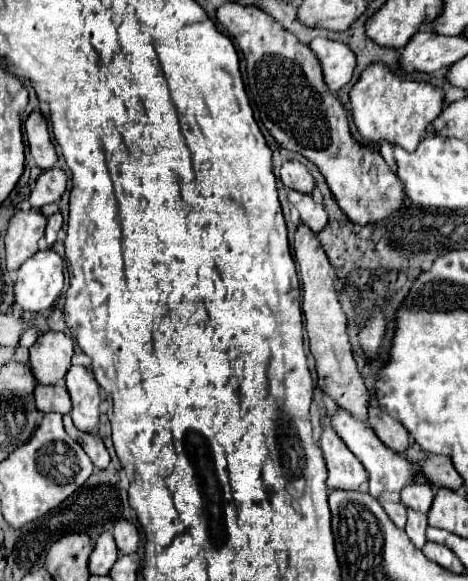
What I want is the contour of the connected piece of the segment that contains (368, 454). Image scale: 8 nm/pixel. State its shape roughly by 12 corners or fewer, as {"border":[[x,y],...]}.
{"border":[[329,404],[325,420],[369,472],[369,494],[413,478],[407,458]]}

